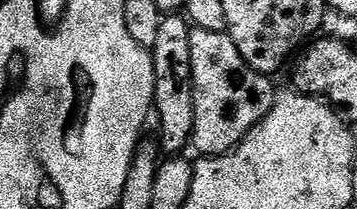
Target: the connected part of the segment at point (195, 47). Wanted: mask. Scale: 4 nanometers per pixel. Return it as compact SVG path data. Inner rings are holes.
M197 28L191 29L190 39L192 40L192 76L194 77L194 137L192 139L193 149L198 149L197 152L202 156L213 156L215 154L227 154L229 150L233 150L259 122L263 122L268 116L268 112L272 112L274 103L276 101L276 93L274 94L274 86L270 83L271 79L265 74L261 74L255 70L249 62L246 61L245 56L239 52L238 43L234 41L233 37L226 32L208 32L207 30L199 30Z

